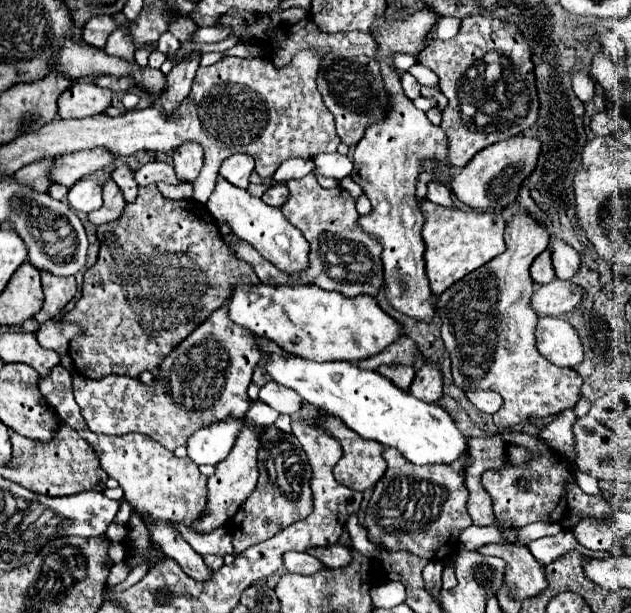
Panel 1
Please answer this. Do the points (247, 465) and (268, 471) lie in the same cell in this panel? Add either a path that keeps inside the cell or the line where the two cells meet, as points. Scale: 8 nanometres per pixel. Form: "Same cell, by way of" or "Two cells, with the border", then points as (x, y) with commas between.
Two cells, with the border (228, 526), (240, 507), (256, 491), (259, 477), (258, 453), (260, 450), (260, 435), (263, 433), (264, 427)

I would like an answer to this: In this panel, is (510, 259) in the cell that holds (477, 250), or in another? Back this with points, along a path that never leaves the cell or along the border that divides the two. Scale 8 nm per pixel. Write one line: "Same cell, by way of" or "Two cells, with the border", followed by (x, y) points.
Two cells, with the border (467, 276), (467, 274), (474, 273), (475, 270), (487, 265), (487, 262), (505, 252), (505, 229)

